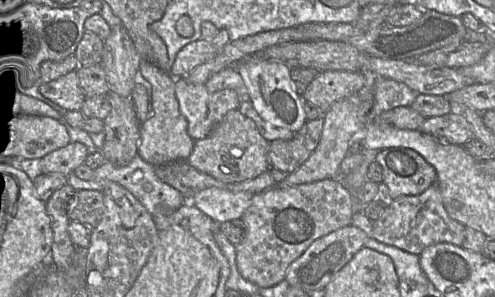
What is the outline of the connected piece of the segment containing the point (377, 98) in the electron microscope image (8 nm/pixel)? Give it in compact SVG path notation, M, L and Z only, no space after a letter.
M379 78L375 84L374 103L371 117L396 107L410 106L417 93L401 82L392 79Z

